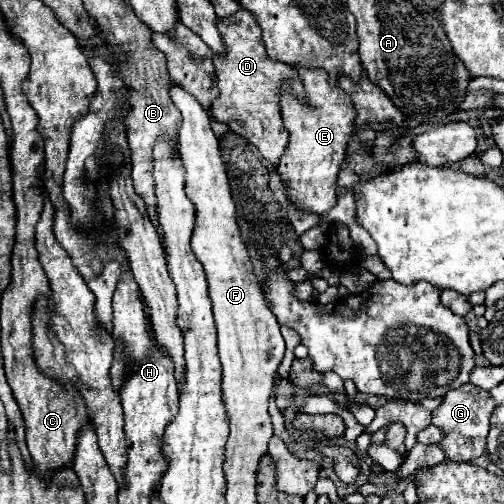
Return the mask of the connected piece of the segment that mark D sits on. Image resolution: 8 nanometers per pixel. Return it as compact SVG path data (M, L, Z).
M240 8L236 14L228 18L218 18L216 26L224 40L226 52L216 54L212 58L216 68L218 98L210 106L210 114L218 122L224 122L232 132L256 144L262 156L268 162L272 162L272 166L276 166L276 162L280 160L280 154L284 154L284 148L288 144L288 132L284 130L282 118L280 118L278 86L282 80L290 78L294 94L302 98L304 88L300 84L300 78L292 66L286 66L284 62L276 62L268 58L260 38L260 26L256 24L256 18L252 12Z

